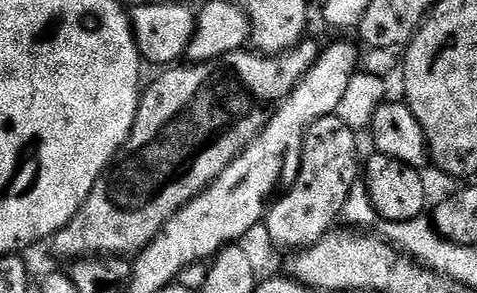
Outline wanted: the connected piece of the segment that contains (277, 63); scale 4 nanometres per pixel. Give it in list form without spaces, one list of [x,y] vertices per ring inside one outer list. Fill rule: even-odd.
[[[300,42],[291,51],[285,51],[279,55],[264,55],[253,49],[243,49],[228,53],[223,59],[213,59],[207,63],[190,63],[185,65],[186,67],[174,65],[163,70],[166,72],[151,87],[149,84],[143,90],[142,100],[138,103],[136,121],[132,125],[132,133],[126,139],[126,144],[118,150],[118,154],[110,162],[106,172],[98,179],[92,193],[88,193],[88,197],[82,208],[76,213],[76,217],[72,217],[72,221],[68,221],[68,225],[64,225],[64,229],[60,229],[52,237],[55,253],[60,258],[66,259],[65,261],[73,261],[83,257],[101,257],[103,255],[137,256],[138,252],[143,251],[160,233],[160,229],[164,229],[164,225],[175,213],[180,209],[184,209],[184,205],[188,205],[188,201],[192,201],[204,189],[208,189],[208,185],[212,185],[216,181],[216,177],[220,177],[220,173],[224,173],[224,169],[228,169],[228,165],[232,165],[232,161],[236,161],[239,153],[266,128],[270,116],[278,110],[278,106],[290,96],[292,89],[296,89],[296,85],[304,77],[304,73],[308,73],[308,69],[312,69],[312,65],[318,60],[319,44],[316,45],[310,42]]]

